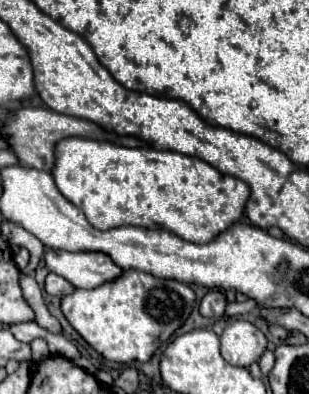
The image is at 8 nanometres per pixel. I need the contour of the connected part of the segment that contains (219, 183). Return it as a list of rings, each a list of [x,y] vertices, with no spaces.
[[[69,137],[57,143],[55,167],[51,175],[63,197],[79,207],[87,221],[97,229],[105,231],[123,225],[163,227],[165,231],[175,231],[175,235],[187,239],[189,243],[207,243],[207,239],[215,239],[219,231],[227,231],[231,223],[237,223],[243,217],[247,195],[251,195],[247,183],[215,171],[215,167],[199,157],[183,155],[177,151],[159,151],[151,147],[129,149],[109,141],[93,141],[81,137]]]

